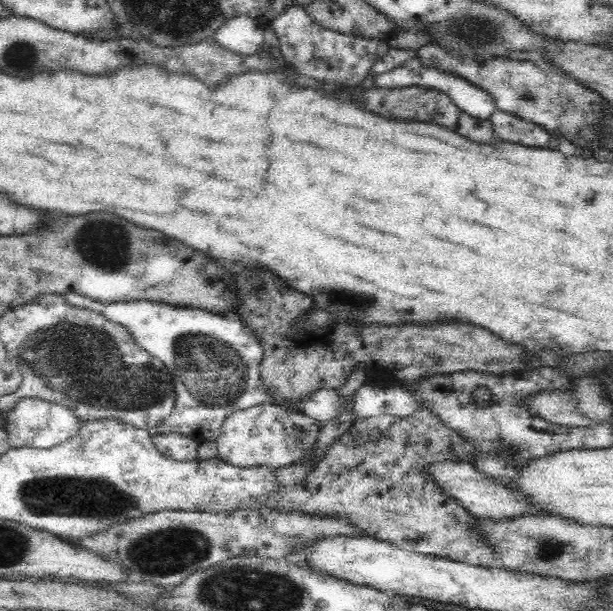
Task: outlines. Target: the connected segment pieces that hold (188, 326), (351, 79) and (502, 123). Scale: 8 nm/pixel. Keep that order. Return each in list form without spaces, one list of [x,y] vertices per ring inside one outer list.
[[[68,291],[64,298],[74,308],[88,309],[103,314],[110,322],[120,323],[146,352],[159,358],[167,372],[173,375],[174,410],[162,424],[147,430],[151,435],[178,432],[197,441],[215,441],[224,420],[235,410],[262,403],[282,404],[262,385],[264,347],[260,337],[236,313],[219,315],[192,308],[168,308],[146,300],[104,303],[74,291]]]
[[[290,5],[290,8],[285,8],[282,15],[276,16],[276,19],[269,22],[267,28],[274,33],[275,38],[279,42],[279,51],[281,52],[286,62],[296,69],[296,73],[300,74],[303,78],[312,78],[315,83],[328,82],[329,84],[342,84],[342,85],[356,85],[363,83],[363,80],[374,66],[377,60],[380,60],[389,47],[385,41],[376,40],[374,38],[365,38],[360,36],[347,36],[341,32],[336,32],[328,28],[324,28],[321,24],[316,23],[308,15],[307,10],[303,6]]]
[[[496,110],[489,119],[494,125],[494,134],[502,141],[526,147],[547,146],[550,133],[537,124],[501,110]]]

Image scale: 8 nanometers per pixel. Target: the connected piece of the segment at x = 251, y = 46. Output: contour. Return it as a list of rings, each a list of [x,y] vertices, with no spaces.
[[[237,15],[221,24],[213,37],[223,47],[239,55],[249,55],[261,48],[265,32],[266,27],[256,24],[254,18]]]

